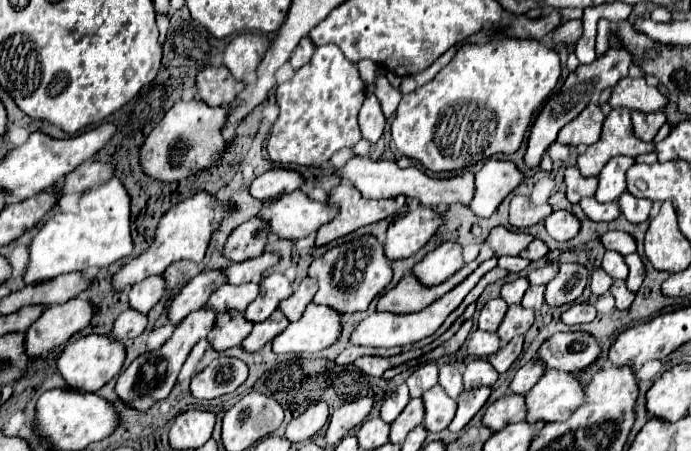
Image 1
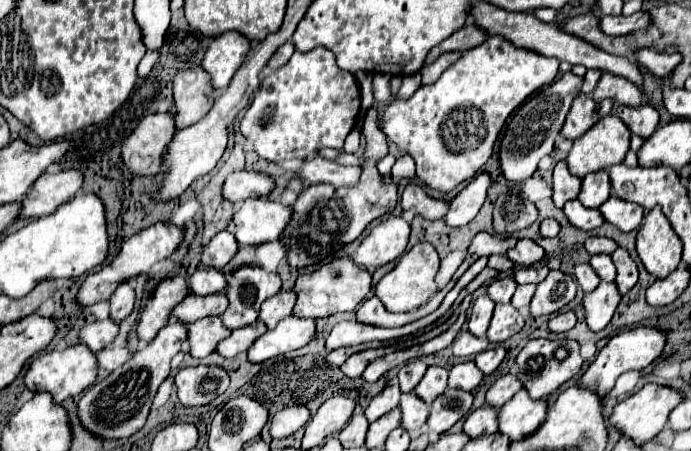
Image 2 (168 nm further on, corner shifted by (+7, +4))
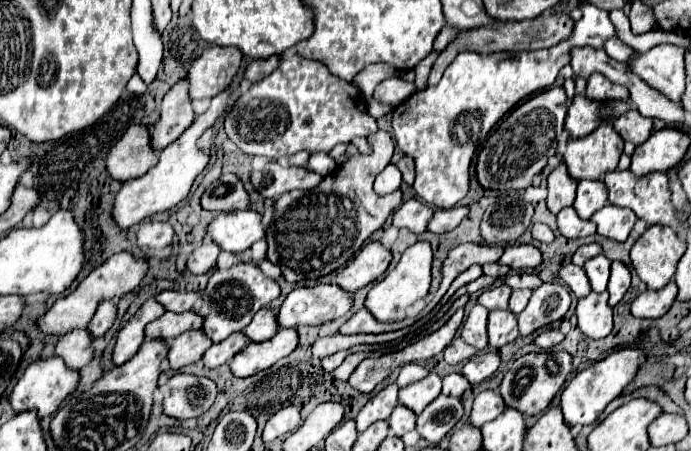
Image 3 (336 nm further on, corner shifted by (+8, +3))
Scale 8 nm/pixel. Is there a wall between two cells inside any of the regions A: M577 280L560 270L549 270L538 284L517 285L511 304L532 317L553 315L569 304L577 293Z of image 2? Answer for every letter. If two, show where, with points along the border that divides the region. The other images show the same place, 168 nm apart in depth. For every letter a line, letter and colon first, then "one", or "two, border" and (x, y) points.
A: two, border (537, 284), (531, 298), (527, 312)

